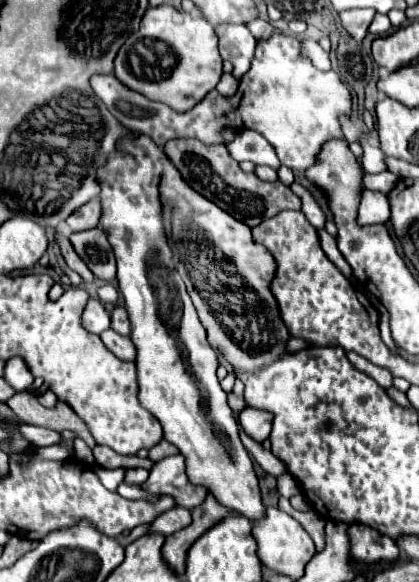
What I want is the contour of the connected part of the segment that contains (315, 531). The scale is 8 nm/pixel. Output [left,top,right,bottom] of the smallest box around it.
[279,498,325,548]

